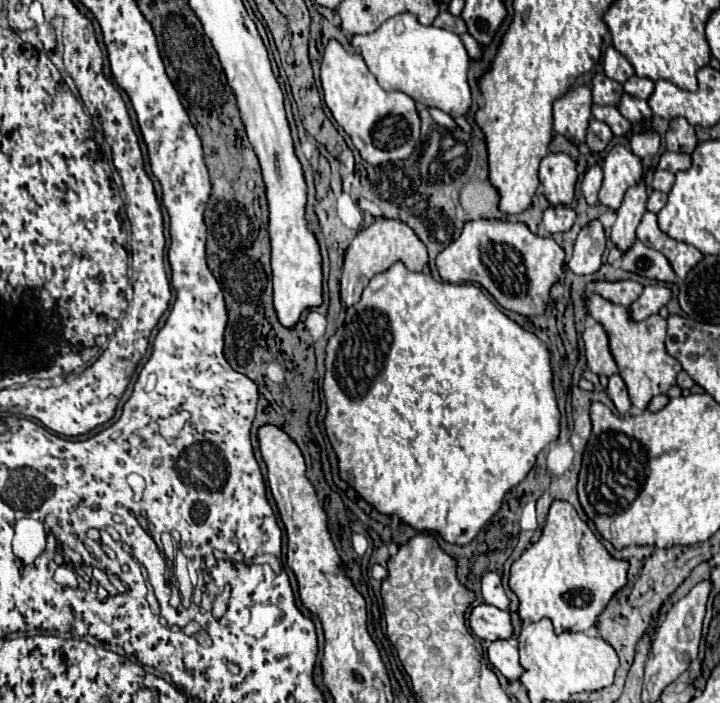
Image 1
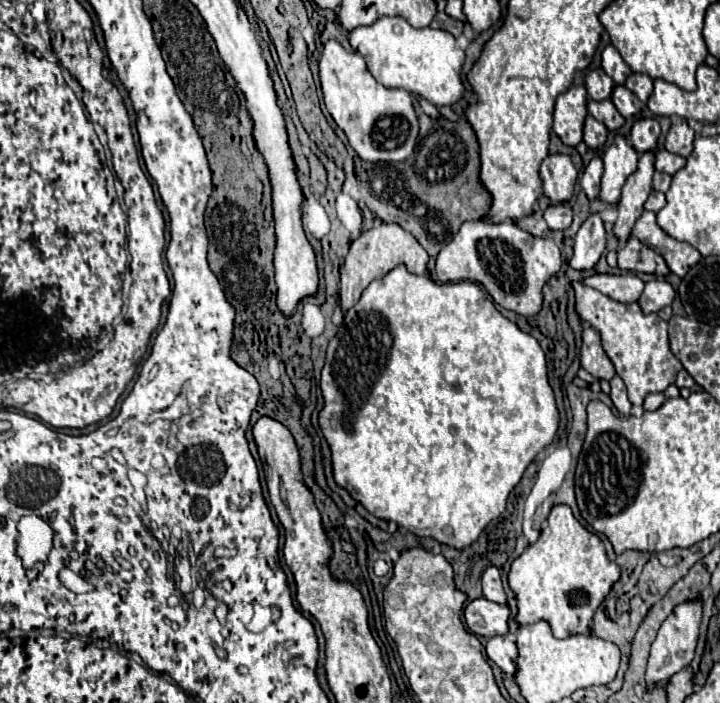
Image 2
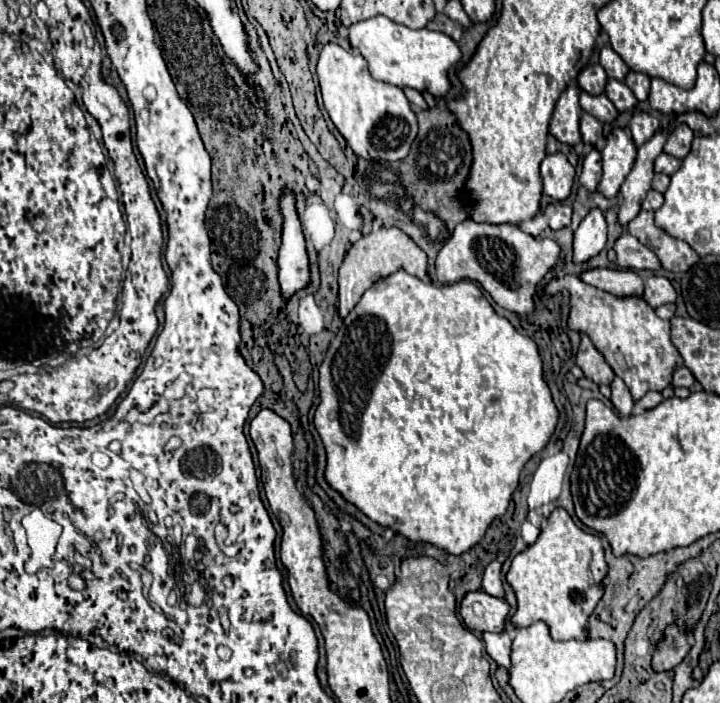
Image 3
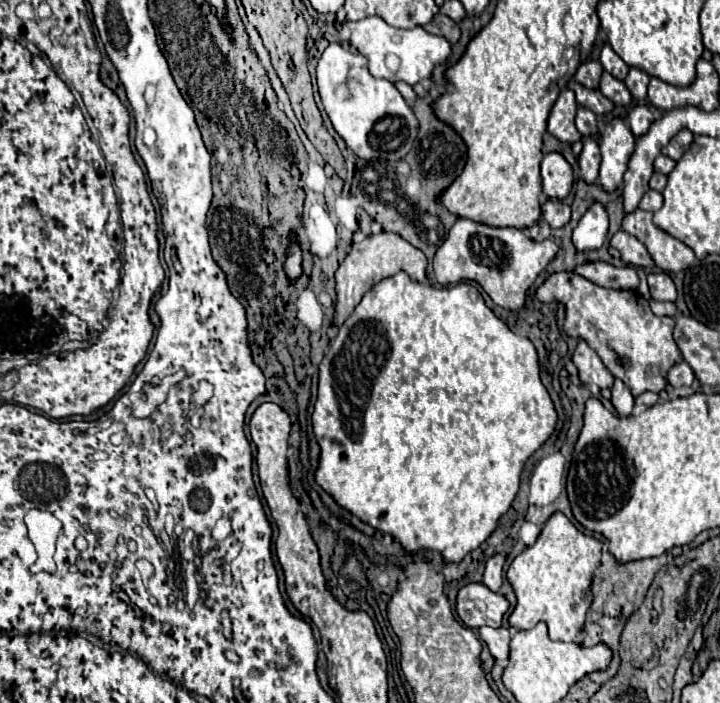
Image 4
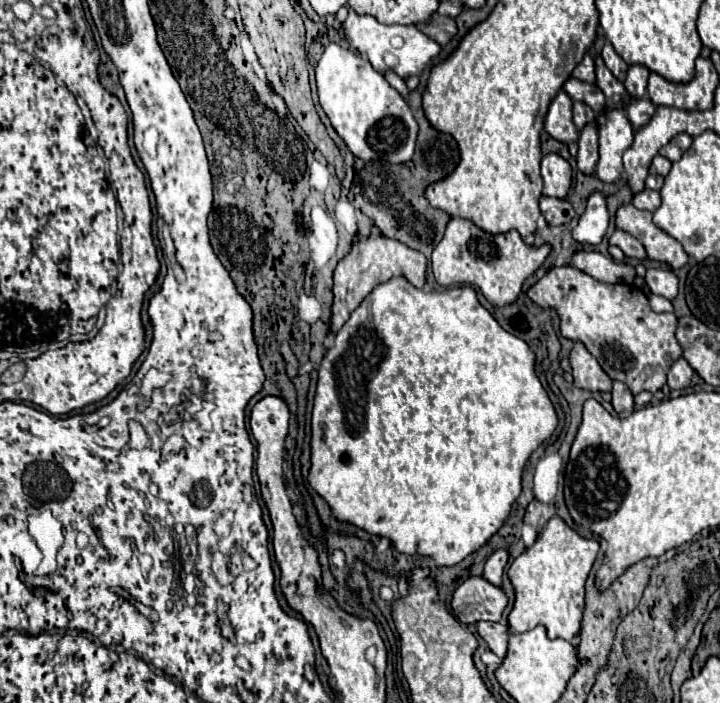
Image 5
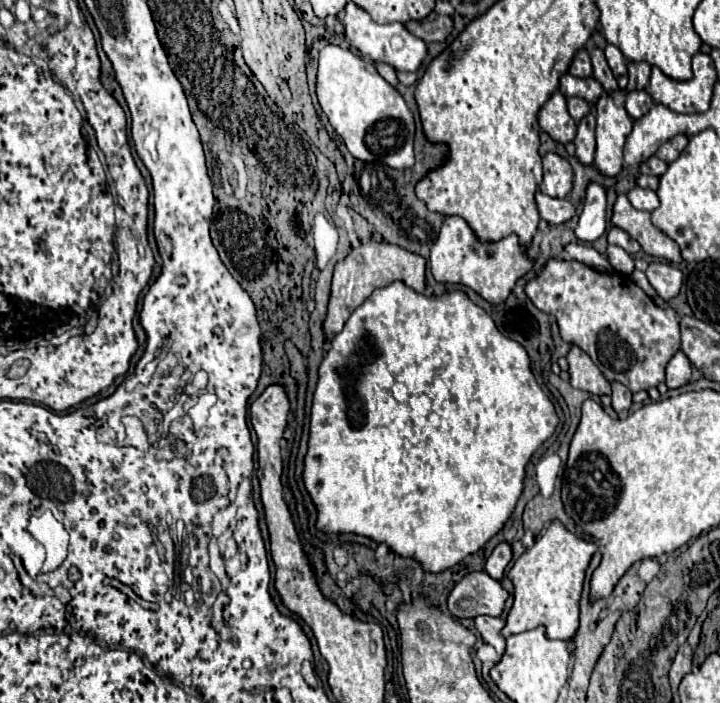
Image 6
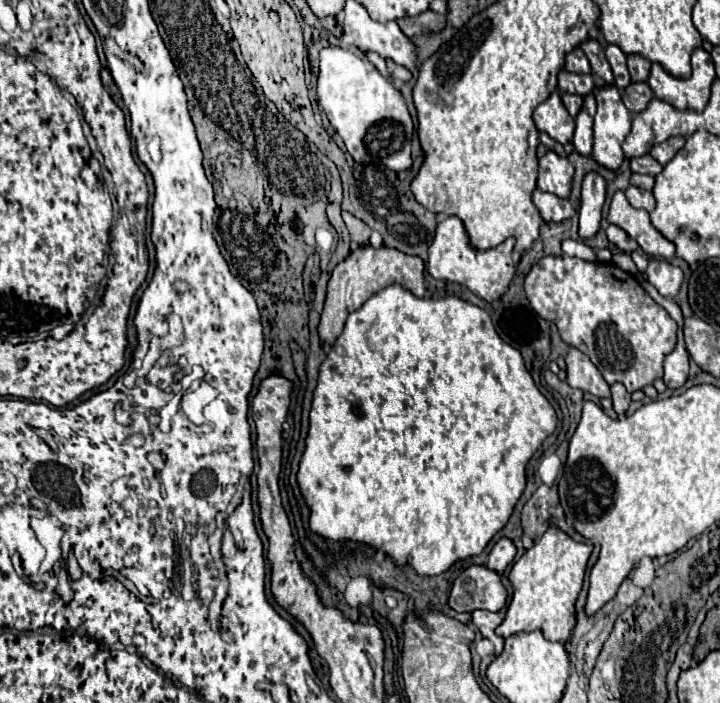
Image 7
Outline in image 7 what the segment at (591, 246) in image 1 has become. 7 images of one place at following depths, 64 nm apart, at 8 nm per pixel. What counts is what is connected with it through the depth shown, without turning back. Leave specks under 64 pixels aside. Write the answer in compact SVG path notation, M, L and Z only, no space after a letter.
M596 172L586 174L582 184L582 206L580 206L580 238L594 238L600 230L602 208L606 202L606 182Z

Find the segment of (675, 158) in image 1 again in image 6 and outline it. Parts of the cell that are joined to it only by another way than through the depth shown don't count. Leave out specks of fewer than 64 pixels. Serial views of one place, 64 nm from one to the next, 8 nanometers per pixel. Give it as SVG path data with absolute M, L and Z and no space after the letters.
M652 156L648 162L644 162L640 166L642 174L652 174L652 176L662 176L666 170L668 170L668 162L660 160L658 156Z

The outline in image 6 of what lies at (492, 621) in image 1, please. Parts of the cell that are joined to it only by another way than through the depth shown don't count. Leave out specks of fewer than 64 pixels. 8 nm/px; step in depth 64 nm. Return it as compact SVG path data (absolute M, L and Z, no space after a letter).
M470 572L464 576L448 596L448 610L456 618L476 618L476 616L500 616L508 592L498 580L490 578L486 572Z

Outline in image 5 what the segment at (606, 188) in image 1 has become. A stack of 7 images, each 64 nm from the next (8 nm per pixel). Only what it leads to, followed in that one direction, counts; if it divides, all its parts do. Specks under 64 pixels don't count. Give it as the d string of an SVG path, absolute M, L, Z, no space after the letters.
M608 110L606 124L600 128L600 160L596 176L602 182L616 182L622 176L622 154L632 146L634 128L624 110Z

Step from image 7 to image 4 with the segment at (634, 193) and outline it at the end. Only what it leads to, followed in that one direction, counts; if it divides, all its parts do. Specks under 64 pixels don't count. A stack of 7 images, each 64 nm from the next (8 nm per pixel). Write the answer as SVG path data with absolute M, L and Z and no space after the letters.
M648 190L648 192L644 194L644 198L640 200L640 208L642 208L642 210L656 212L660 206L662 206L662 194L656 192L656 190Z

